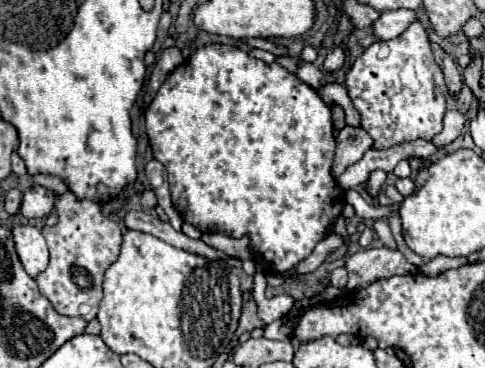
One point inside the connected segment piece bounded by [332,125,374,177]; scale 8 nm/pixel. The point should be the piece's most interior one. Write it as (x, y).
(353, 142)

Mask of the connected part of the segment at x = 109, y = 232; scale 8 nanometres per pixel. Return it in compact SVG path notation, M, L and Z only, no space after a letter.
M70 191L54 193L54 207L60 221L54 227L42 227L50 249L50 263L46 271L36 277L40 293L50 299L54 309L62 315L94 319L102 299L104 271L118 259L122 245L122 231L116 221L102 215L94 201L78 201Z

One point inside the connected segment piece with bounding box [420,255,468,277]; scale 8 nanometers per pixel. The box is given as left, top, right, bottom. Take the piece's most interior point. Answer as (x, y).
(439, 264)

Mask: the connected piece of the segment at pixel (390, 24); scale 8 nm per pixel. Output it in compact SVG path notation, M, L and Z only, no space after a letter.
M394 9L394 11L384 11L382 17L372 25L374 33L378 35L378 39L394 39L400 33L404 33L404 29L418 19L416 11L410 9Z

